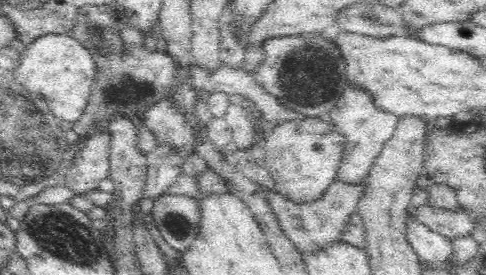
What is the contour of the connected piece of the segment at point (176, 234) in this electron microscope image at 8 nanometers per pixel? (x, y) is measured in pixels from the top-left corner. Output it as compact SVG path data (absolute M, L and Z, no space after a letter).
M162 194L155 199L151 213L160 236L171 248L183 252L198 234L197 200L182 195Z

